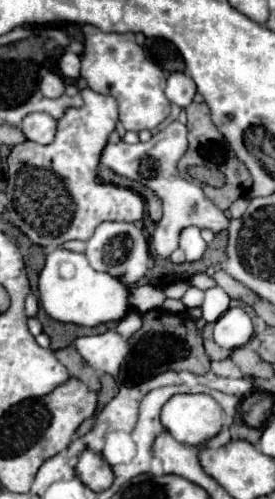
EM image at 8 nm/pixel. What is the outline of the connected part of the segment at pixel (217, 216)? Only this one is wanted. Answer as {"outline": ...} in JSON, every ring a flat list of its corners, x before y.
{"outline":[[173,121,165,129,155,133,147,143,129,145,129,143,119,141,115,145,107,145,101,153,101,165,109,167,117,175,123,175,131,181,147,185,161,199,163,217,155,225,155,231,151,235,151,247,155,249,155,253,159,257,169,257,177,249,179,233,183,227,197,225,201,229,207,227,213,233,219,233,229,227,229,219,225,217,225,213,221,209,217,209,211,199,205,197,201,185,179,177,177,161,183,157,185,149,187,149,187,127,179,121]]}

